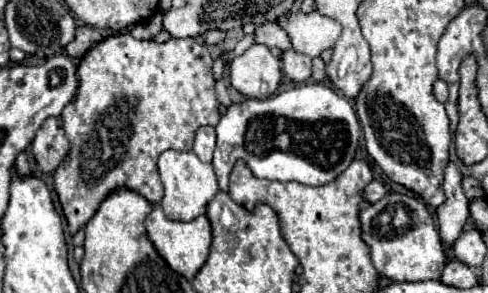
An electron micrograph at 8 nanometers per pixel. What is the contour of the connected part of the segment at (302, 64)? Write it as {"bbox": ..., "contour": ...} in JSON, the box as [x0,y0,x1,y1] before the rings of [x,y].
{"bbox":[283,49,311,83],"contour":[[[293,49],[285,51],[283,57],[283,73],[295,81],[295,83],[303,83],[311,77],[311,59],[307,55],[301,55],[301,53],[295,53]]]}

